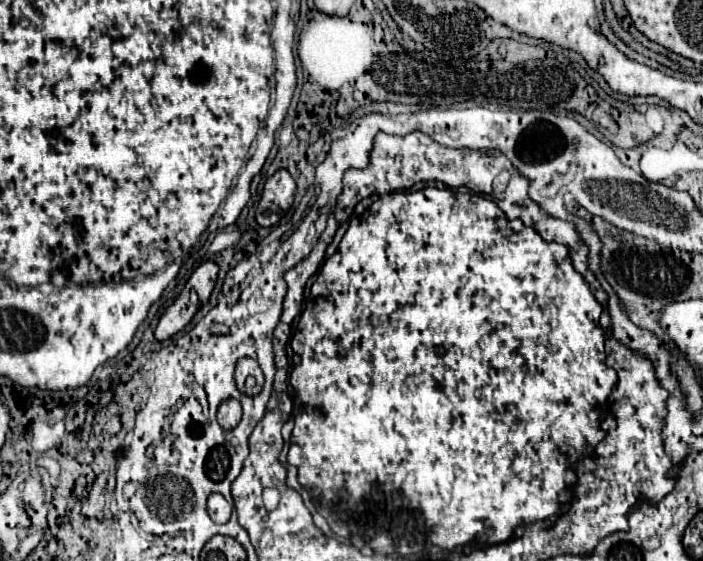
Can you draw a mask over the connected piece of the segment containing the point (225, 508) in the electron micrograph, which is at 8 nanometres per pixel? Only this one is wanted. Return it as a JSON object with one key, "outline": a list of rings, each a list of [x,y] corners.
{"outline":[[[211,494],[207,500],[207,512],[211,516],[213,522],[217,524],[225,524],[231,518],[231,504],[221,496],[221,494]]]}

